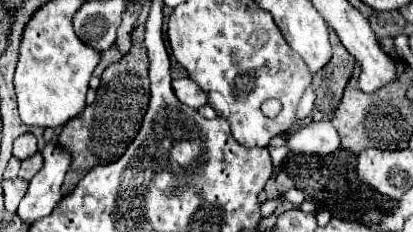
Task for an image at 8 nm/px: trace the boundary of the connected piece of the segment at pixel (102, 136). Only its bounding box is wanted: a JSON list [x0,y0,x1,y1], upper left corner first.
[58,27,150,195]

